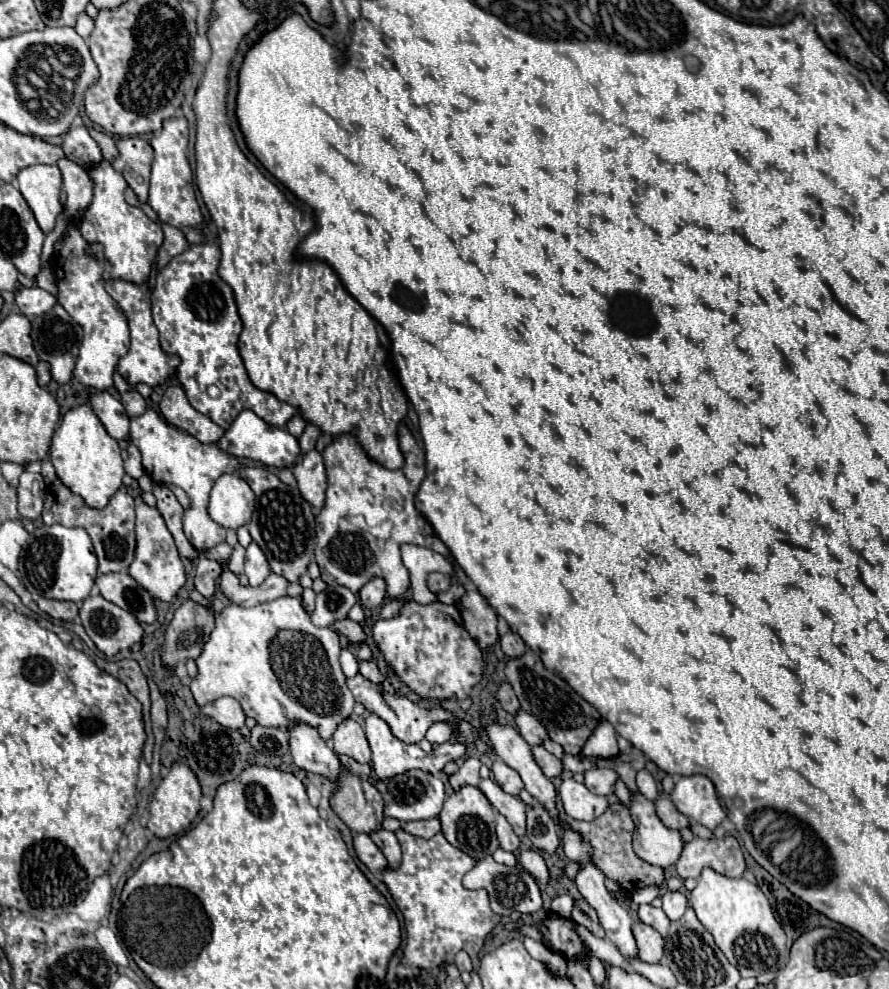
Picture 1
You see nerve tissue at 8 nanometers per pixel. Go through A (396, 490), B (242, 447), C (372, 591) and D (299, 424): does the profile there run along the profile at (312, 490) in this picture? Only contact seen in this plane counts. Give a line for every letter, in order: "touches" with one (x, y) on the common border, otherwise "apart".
A: touches (327, 480)
B: touches (297, 461)
C: apart
D: apart

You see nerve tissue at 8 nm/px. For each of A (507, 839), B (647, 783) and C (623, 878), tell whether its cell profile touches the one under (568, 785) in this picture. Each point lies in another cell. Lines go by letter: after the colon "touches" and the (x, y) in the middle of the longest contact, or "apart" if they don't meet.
A: apart
B: apart
C: touches (591, 819)

